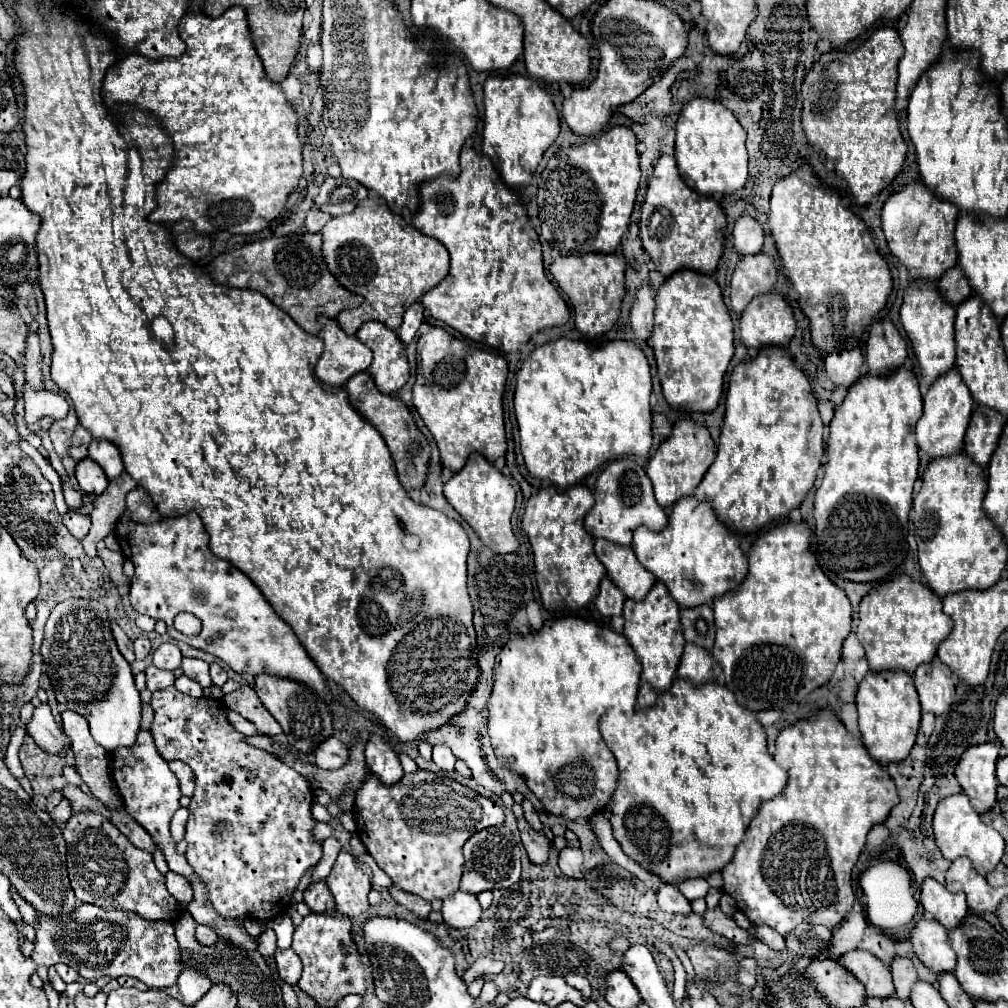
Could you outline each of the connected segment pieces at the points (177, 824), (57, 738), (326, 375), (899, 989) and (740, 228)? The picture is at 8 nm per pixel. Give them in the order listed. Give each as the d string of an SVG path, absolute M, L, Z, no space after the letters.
M178 809L172 817L172 823L170 823L170 833L172 833L172 839L178 843L184 839L184 827L186 827L186 821L188 821L188 809Z
M40 703L34 713L32 719L28 723L28 733L32 735L32 739L46 751L50 753L60 753L64 747L70 745L68 737L60 731L60 727L54 723L54 717L50 713L48 703Z
M320 315L318 323L322 325L318 337L324 341L324 351L314 367L314 373L320 381L332 387L340 387L354 373L368 369L372 351L364 343L340 331L336 319Z
M896 957L890 965L892 977L894 977L894 987L896 987L896 997L902 1001L910 999L910 991L914 983L918 981L916 969L908 957Z
M746 215L740 217L734 225L732 235L734 235L734 247L736 247L740 257L760 253L762 243L764 243L764 231L756 219L746 217Z

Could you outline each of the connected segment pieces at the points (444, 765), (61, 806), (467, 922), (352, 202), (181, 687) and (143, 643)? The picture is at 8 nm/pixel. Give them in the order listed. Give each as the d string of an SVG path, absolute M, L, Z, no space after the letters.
M438 745L434 747L434 755L432 755L432 761L446 773L446 775L452 775L454 773L454 763L456 763L456 757L452 755L452 751L444 745Z
M62 799L54 807L54 811L50 811L50 817L54 819L54 823L66 823L70 819L70 815L72 815L72 811L70 811L70 801L68 799Z
M456 891L452 897L444 899L444 905L442 905L444 923L454 929L464 929L464 927L476 925L476 921L480 919L480 913L482 913L482 909L478 905L476 895L472 895L472 893Z
M326 177L326 181L318 189L318 195L314 197L314 205L332 217L338 217L352 213L352 209L366 197L368 189L364 189L364 185L360 185L358 181L344 181L342 177L338 179Z
M186 675L178 677L178 679L176 679L176 683L174 683L174 687L176 687L178 691L186 693L186 695L192 695L192 697L200 697L200 695L202 695L202 687L200 687L196 681L188 679Z
M138 637L134 641L134 655L136 655L136 661L142 661L150 655L150 641L146 637Z

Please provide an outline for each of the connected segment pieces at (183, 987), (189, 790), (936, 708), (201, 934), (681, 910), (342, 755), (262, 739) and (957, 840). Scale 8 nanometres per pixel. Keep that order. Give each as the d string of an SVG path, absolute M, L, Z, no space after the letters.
M182 971L182 977L178 977L178 989L180 989L180 995L182 995L182 1005L186 1007L192 1007L196 1005L204 993L208 993L208 989L212 987L212 983L206 979L206 977L200 977L200 973L196 971Z
M180 760L170 761L170 769L174 771L174 775L180 781L182 795L192 797L192 793L194 793L194 773L192 769Z
M938 659L916 669L914 685L920 695L922 711L944 715L950 709L954 701L954 679L952 671L944 667Z
M196 925L196 939L202 945L214 945L218 936L210 925Z
M662 885L656 897L658 897L658 905L662 911L668 911L674 915L688 915L690 913L688 901L680 895L678 887L674 887L674 885Z
M330 737L324 741L324 745L316 747L314 763L320 765L320 769L340 769L348 763L350 749L336 737Z
M248 735L248 737L244 737L250 745L254 745L254 747L260 747L260 749L266 749L266 751L274 751L274 747L272 747L272 739L270 737L266 737L266 735Z
M964 793L946 797L944 801L938 803L934 813L934 837L936 837L936 845L940 847L942 855L948 861L956 861L958 857L968 857L980 875L988 875L1004 855L1002 835L990 825L982 823L980 815L972 809L970 799Z

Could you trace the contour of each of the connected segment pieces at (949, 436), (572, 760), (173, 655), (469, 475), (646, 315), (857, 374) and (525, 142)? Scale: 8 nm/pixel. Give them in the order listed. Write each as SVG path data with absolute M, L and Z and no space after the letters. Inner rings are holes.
M956 369L952 373L946 373L928 393L924 395L924 415L916 423L916 445L920 453L926 453L928 459L938 457L950 457L954 453L960 453L964 447L964 435L972 417L972 397L968 393L968 387L960 381L960 375Z
M562 617L562 619L550 619L544 623L544 627L538 633L532 633L528 637L516 635L510 637L510 641L504 645L504 649L496 657L496 667L494 667L494 689L488 701L488 735L494 747L496 757L510 769L512 773L520 775L528 789L538 797L542 807L558 817L566 817L570 821L574 819L590 819L594 813L600 813L606 803L612 799L616 791L616 781L618 781L618 767L612 751L606 747L602 735L600 735L600 719L606 715L608 709L618 709L622 713L634 713L636 709L636 695L638 695L638 685L640 685L640 663L636 661L632 647L624 639L622 633L612 631L610 627L598 627L594 621L584 621L576 617Z
M162 643L154 653L152 653L152 665L156 665L158 669L168 669L174 671L180 667L182 661L182 653L174 643Z
M472 453L466 465L450 477L444 485L444 497L460 513L460 517L478 533L480 541L496 553L512 553L518 549L518 541L510 527L510 515L516 503L516 491L508 479L490 465L480 453Z
M646 283L640 287L630 311L630 325L638 343L646 343L650 339L654 325L652 317L654 317L654 291L650 283Z
M860 349L844 351L844 353L830 353L824 357L824 367L828 373L828 379L836 387L852 387L864 373L864 357Z
M490 75L486 79L482 151L490 157L508 187L526 187L532 181L544 151L556 141L558 133L560 121L552 97L534 79L522 75Z

